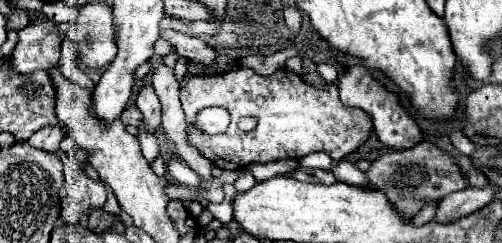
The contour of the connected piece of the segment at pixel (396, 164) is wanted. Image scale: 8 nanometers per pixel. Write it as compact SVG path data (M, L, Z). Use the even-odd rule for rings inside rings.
M420 142L418 146L410 150L396 150L396 152L380 156L378 160L372 162L366 176L370 180L368 188L382 190L390 198L390 202L402 212L404 218L414 218L424 206L424 200L438 202L446 194L458 192L460 188L468 186L458 166L452 162L452 158L428 142Z

